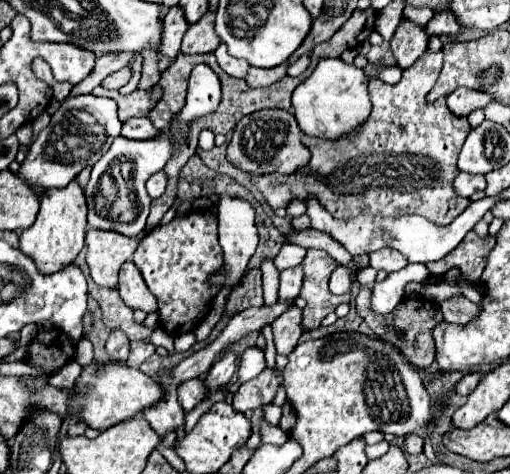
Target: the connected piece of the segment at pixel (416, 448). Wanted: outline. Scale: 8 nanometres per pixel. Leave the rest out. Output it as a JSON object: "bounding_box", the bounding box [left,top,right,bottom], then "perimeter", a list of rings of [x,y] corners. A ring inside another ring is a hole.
{"bounding_box":[403,436,423,456],"perimeter":[[[405,436],[403,446],[405,446],[405,452],[411,454],[411,456],[421,454],[423,452],[423,438],[409,438],[409,436]]]}

